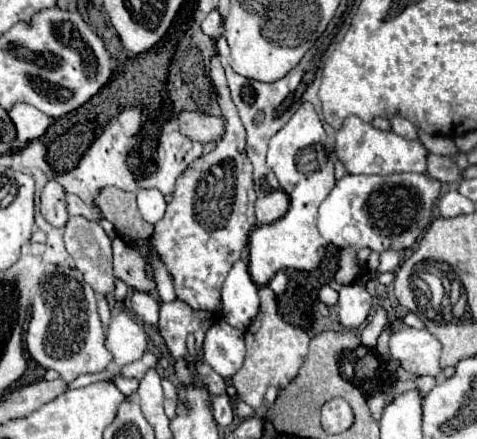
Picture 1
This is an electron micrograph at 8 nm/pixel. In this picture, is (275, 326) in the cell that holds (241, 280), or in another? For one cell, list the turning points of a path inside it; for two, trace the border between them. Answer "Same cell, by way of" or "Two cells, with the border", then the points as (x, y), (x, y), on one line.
Two cells, with the border (245, 332), (248, 331), (249, 326), (251, 326), (251, 324), (255, 321), (255, 318), (259, 313), (260, 287)

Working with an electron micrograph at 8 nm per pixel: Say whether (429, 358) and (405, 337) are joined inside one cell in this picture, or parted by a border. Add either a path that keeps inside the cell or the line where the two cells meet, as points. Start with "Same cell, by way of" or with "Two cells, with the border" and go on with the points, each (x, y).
Same cell, by way of (419, 346)

